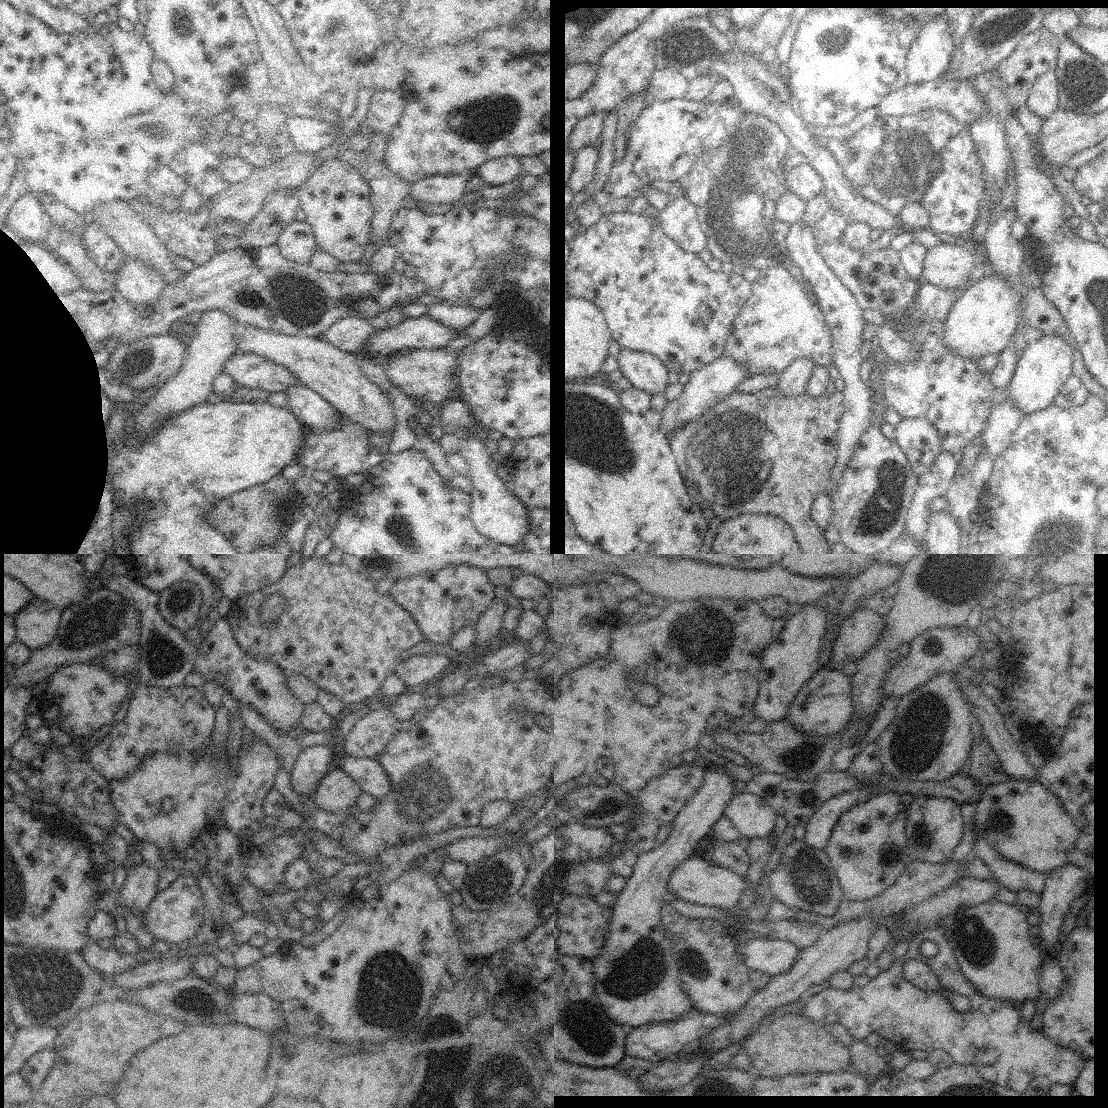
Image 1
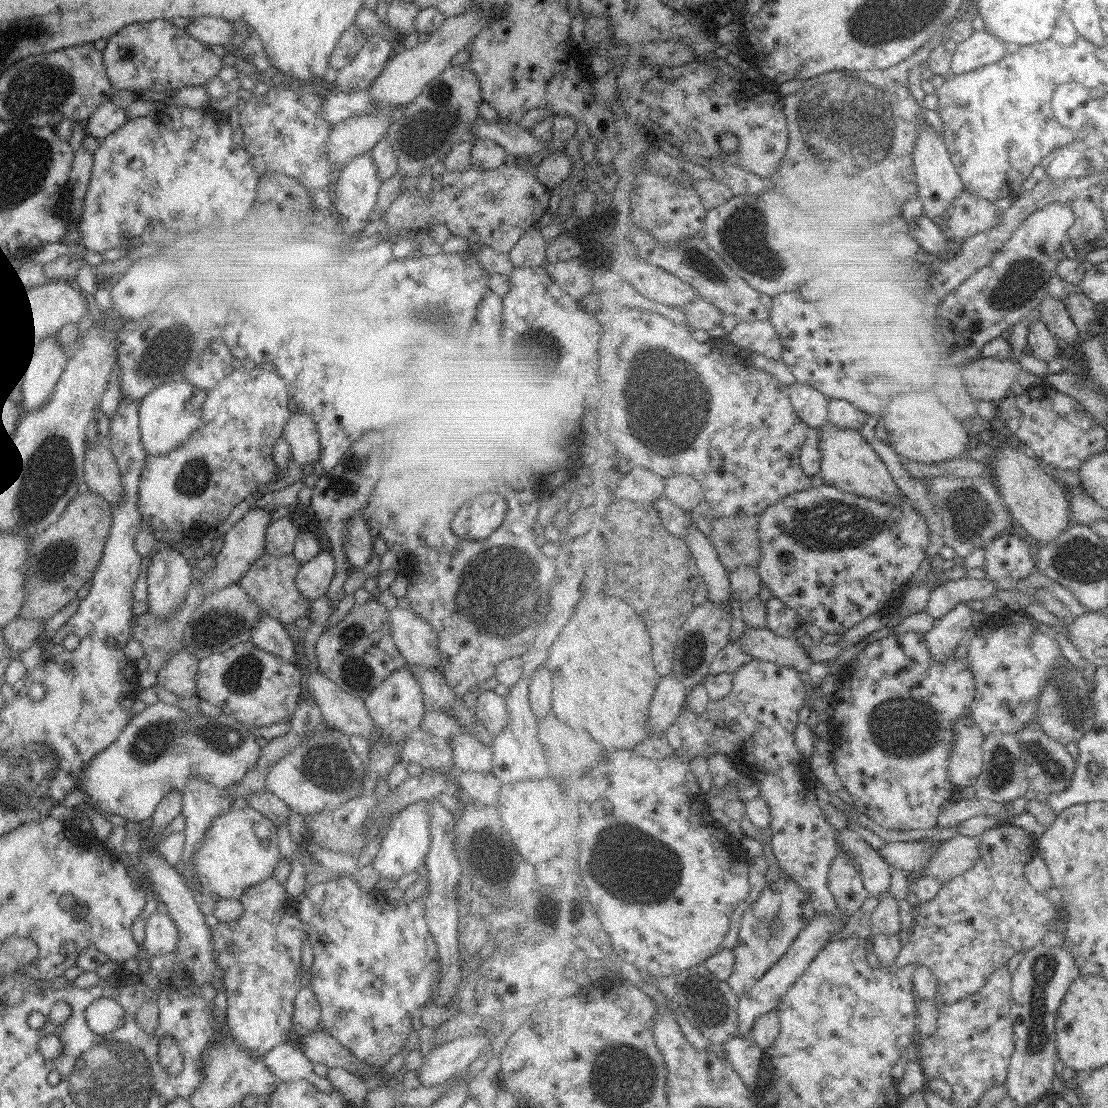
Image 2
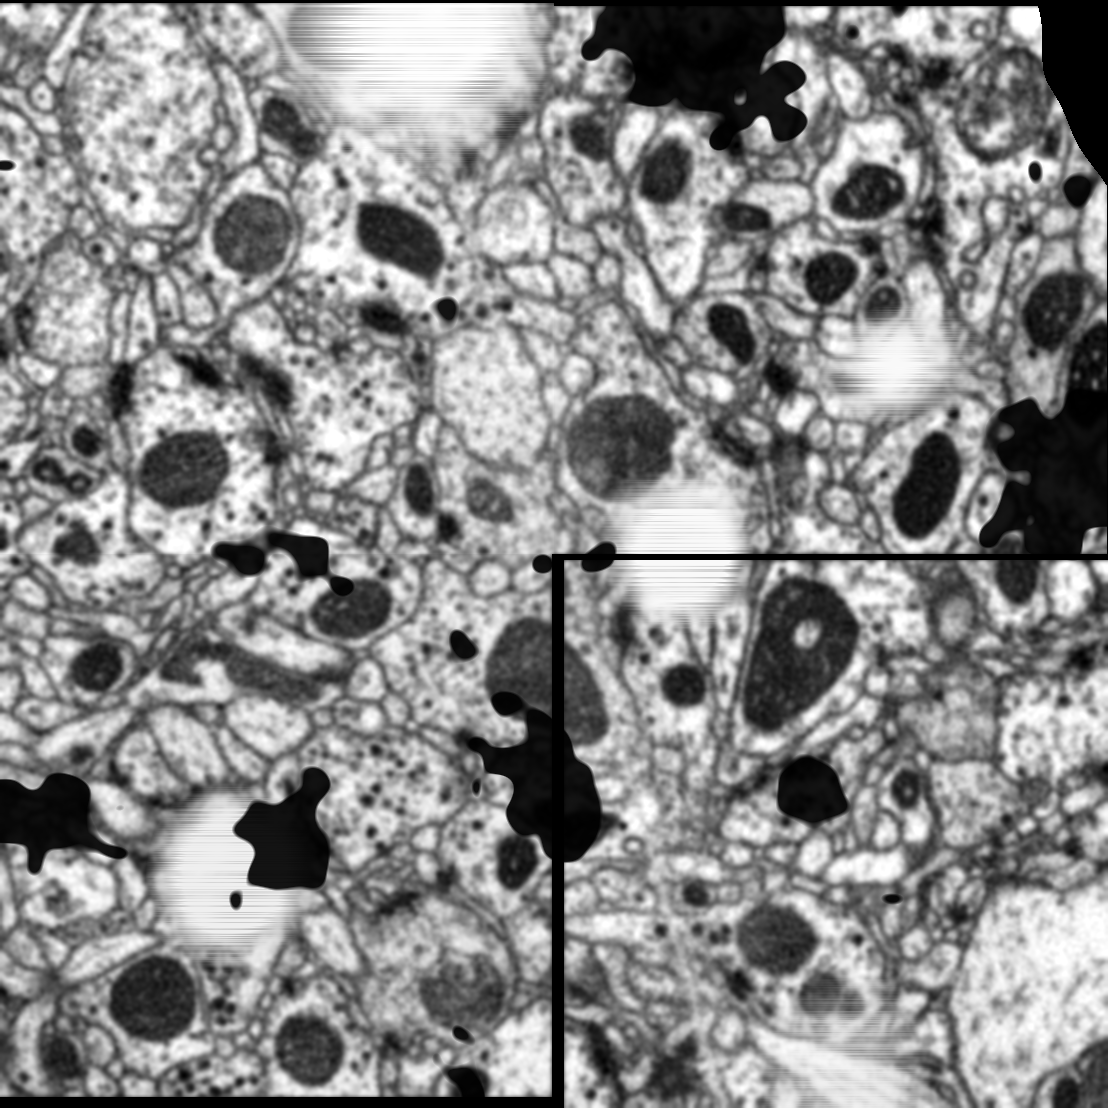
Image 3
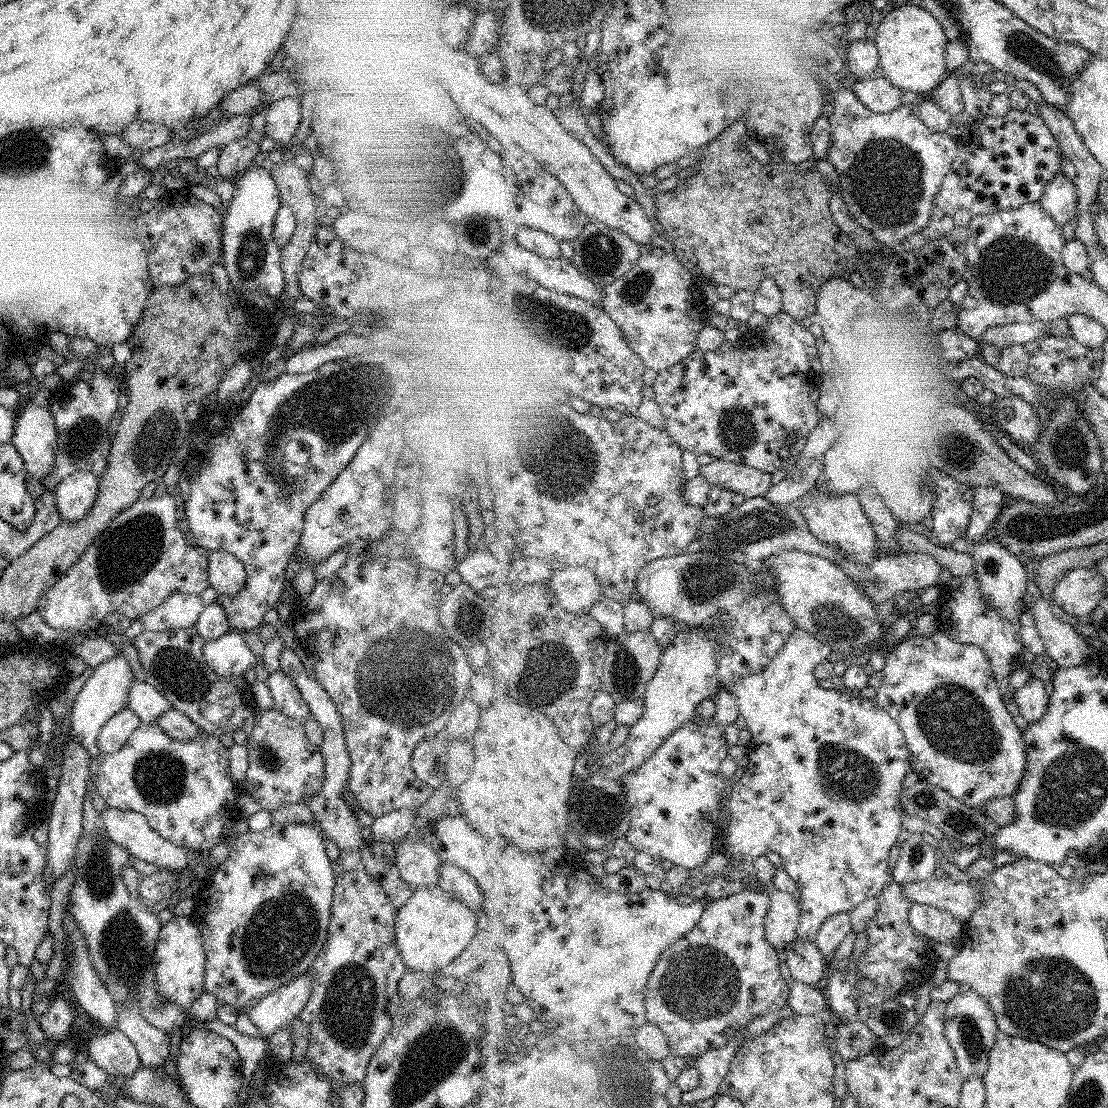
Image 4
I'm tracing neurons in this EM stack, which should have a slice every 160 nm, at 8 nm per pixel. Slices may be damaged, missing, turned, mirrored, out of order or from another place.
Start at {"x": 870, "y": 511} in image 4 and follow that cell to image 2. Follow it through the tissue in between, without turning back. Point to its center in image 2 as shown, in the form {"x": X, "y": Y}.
{"x": 949, "y": 385}

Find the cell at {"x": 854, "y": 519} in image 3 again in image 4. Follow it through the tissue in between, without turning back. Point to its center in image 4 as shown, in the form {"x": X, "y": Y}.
{"x": 226, "y": 575}

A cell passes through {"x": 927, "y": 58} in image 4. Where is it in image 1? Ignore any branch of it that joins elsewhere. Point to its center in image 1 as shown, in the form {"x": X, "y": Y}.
{"x": 569, "y": 337}

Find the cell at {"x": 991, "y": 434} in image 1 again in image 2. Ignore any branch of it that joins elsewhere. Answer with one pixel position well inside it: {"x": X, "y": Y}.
{"x": 812, "y": 407}

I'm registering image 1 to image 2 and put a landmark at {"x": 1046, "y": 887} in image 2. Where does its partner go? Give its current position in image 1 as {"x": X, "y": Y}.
{"x": 284, "y": 588}

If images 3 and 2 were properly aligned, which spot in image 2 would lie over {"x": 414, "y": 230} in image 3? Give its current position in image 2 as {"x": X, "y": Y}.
{"x": 618, "y": 867}

